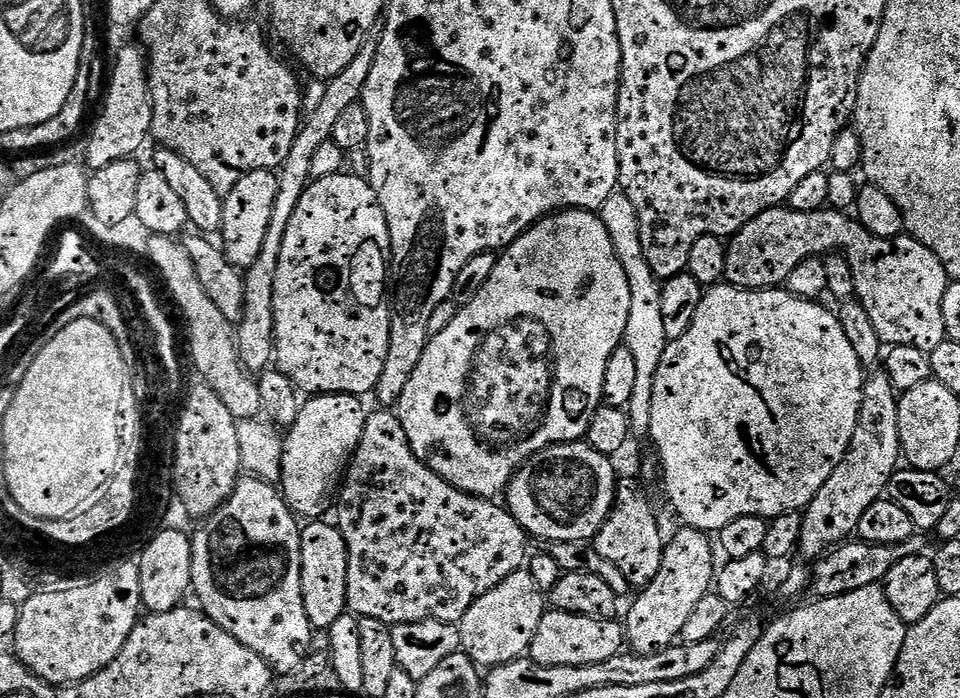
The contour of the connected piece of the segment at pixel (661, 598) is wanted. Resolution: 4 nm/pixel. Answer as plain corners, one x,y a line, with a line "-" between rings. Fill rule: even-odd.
680,526
680,529
678,529
677,532
673,534
673,536
669,535
667,537
664,546
664,553
662,554
662,566
658,570
658,574
654,574
654,582
647,584
647,586
645,586
639,595
637,595
640,597
638,597
637,600
633,602
632,609
630,609
628,612
628,620
626,619
626,644
633,653
652,653
662,651
663,648
676,644
677,641
681,639
680,631
682,631
683,628
687,629
689,627
694,610
698,606
698,602
702,602
705,596
709,595
710,589
714,584
714,564
712,568
712,548
714,552
714,544
713,541
711,544
711,542
708,540
711,540
709,533
700,532
696,528
690,528
687,526

